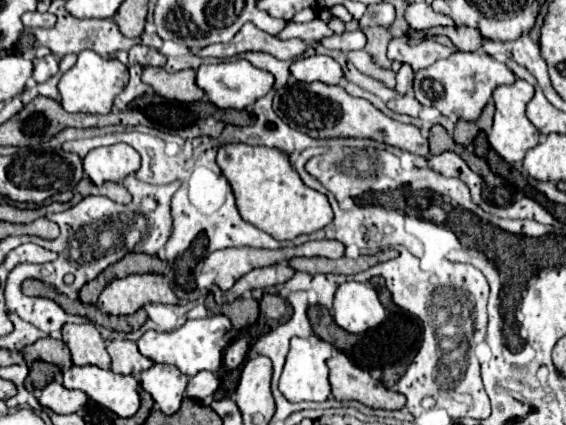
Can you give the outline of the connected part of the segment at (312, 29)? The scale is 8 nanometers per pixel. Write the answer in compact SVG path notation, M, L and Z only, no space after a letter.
M314 18L312 22L306 22L306 24L296 24L296 22L288 22L286 28L276 36L280 40L288 40L288 38L300 38L308 44L316 42L316 40L322 40L326 36L332 36L332 30L318 18Z

